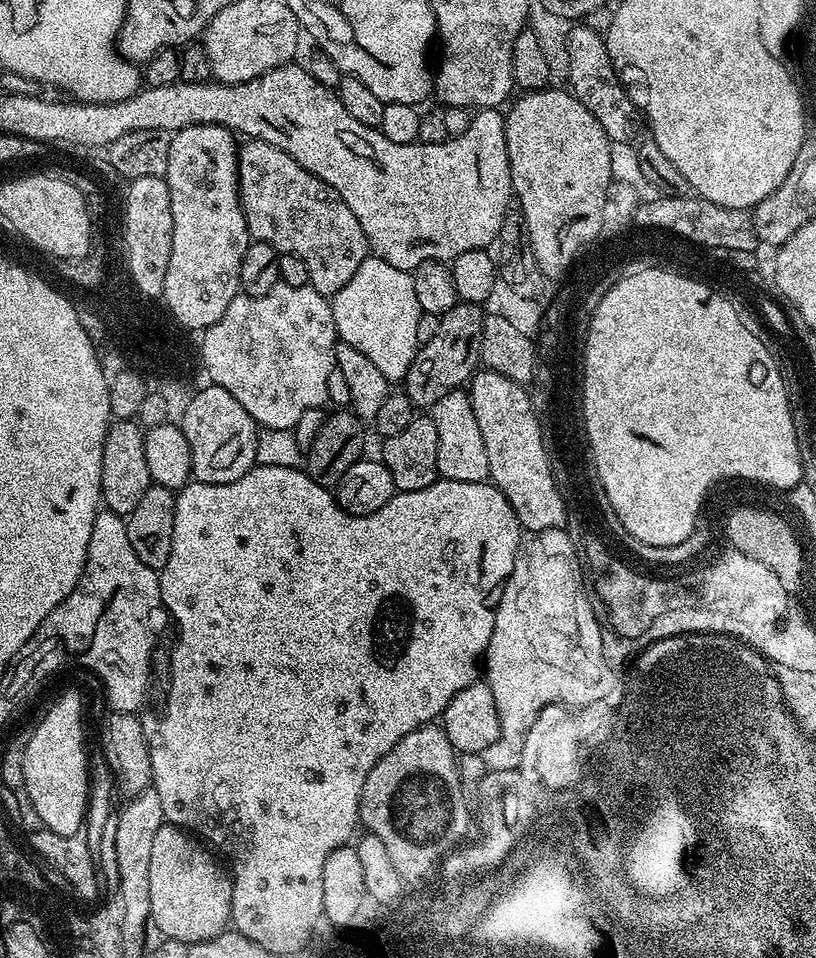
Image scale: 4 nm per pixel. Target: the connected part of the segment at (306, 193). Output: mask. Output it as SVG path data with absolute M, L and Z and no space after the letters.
M252 138L241 143L236 165L240 205L249 237L274 246L277 253L302 258L310 287L323 296L336 296L370 255L368 239L362 226L358 226L358 218L354 218L354 210L322 178L264 140Z

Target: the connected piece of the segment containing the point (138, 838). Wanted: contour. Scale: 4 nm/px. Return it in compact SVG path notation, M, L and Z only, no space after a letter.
M149 786L137 796L127 801L128 805L120 812L116 820L116 833L112 836L112 856L116 859L115 883L124 880L124 900L128 900L128 912L124 912L121 934L124 938L140 936L144 927L149 927L150 910L150 854L154 847L154 838L158 830L165 827L162 802L155 788Z

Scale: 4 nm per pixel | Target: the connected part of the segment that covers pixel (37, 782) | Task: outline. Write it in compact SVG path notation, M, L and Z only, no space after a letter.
M79 694L58 697L27 741L22 762L24 789L41 825L60 836L83 829L84 815L90 812L90 752L84 749L84 704Z

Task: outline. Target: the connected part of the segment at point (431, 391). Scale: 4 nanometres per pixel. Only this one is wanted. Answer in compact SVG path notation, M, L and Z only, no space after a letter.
M457 302L457 304L455 304L451 310L449 310L449 312L445 312L444 315L440 317L440 321L438 322L438 331L434 334L434 338L430 338L430 342L420 345L416 357L414 358L414 362L410 366L408 373L404 375L402 381L402 387L404 387L402 388L403 395L408 396L410 398L410 402L417 409L431 410L432 407L438 402L438 398L446 398L446 394L463 389L465 385L471 381L474 373L477 371L478 365L480 364L480 343L482 342L482 326L484 325L485 315L485 309L479 304L466 304L463 302Z

